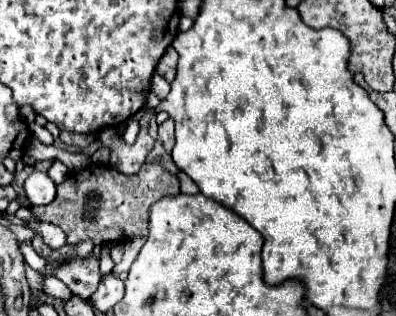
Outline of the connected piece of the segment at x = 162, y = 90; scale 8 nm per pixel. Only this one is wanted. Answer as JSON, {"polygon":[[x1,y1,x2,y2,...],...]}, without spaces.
{"polygon":[[154,74,154,78,152,78,152,92,154,92,160,100,164,100,164,98,168,96,168,92,170,92,170,82,166,82,162,76]]}

